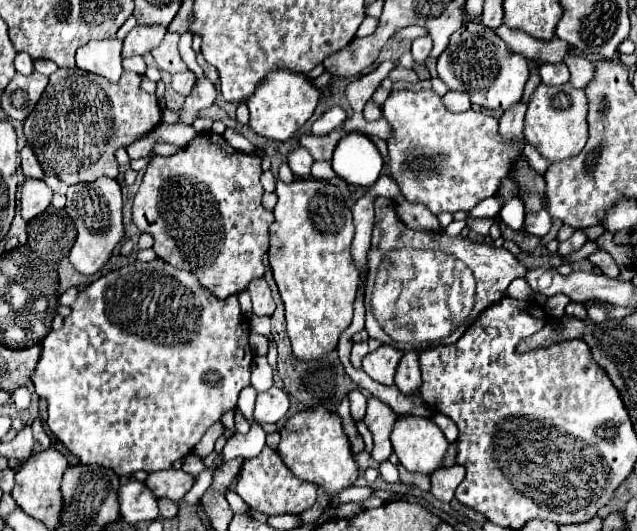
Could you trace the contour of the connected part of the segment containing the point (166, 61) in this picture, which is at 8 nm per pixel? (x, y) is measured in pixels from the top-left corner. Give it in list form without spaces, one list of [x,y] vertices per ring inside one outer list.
[[[167,33],[165,39],[163,39],[163,43],[161,43],[157,49],[153,49],[153,57],[155,57],[157,67],[159,67],[161,71],[171,73],[171,75],[189,71],[187,65],[181,61],[181,55],[179,55],[179,51],[177,51],[179,37],[181,37],[181,35],[177,35],[177,33]]]

